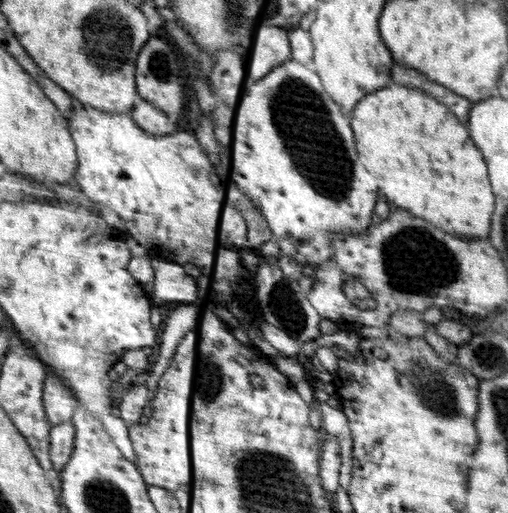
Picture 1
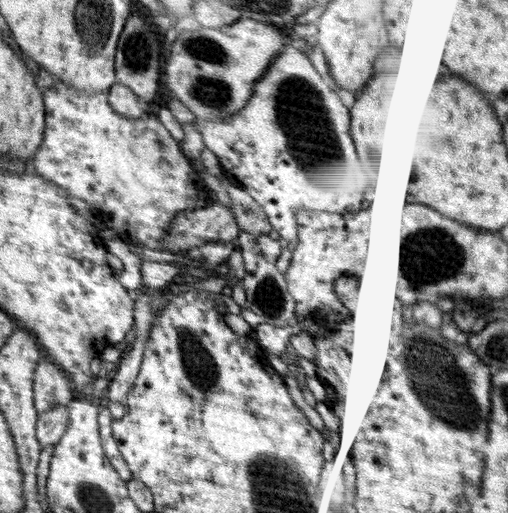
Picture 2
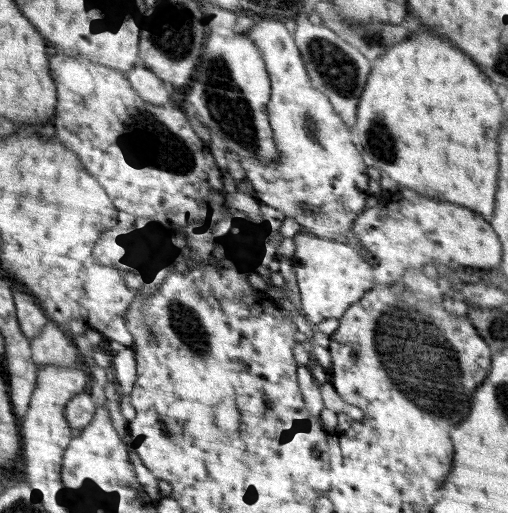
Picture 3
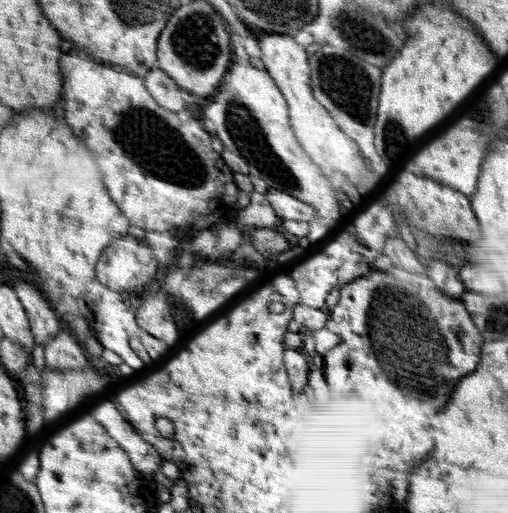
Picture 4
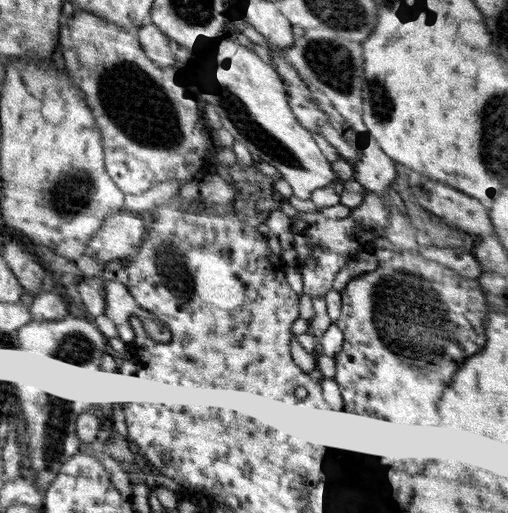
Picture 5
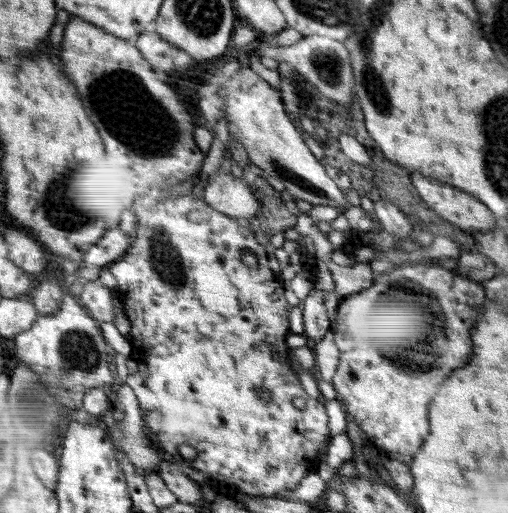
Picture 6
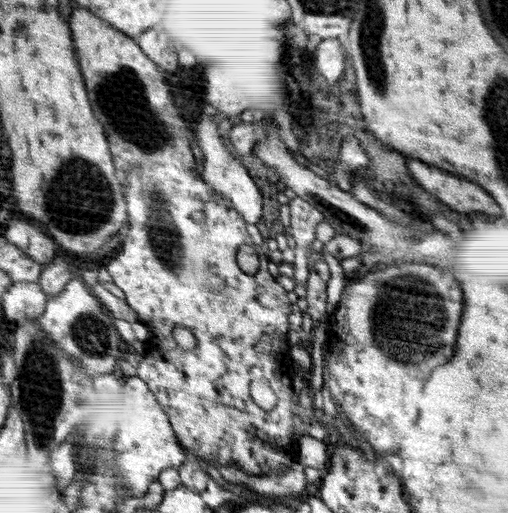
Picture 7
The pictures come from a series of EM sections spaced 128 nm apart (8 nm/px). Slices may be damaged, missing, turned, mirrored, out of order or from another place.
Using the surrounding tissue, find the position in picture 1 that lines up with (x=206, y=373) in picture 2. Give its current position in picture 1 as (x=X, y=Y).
(x=209, y=374)

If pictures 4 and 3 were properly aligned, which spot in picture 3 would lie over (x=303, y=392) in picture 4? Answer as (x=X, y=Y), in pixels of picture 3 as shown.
(x=315, y=404)

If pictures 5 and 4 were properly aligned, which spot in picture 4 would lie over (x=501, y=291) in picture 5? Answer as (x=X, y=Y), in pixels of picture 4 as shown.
(x=491, y=303)

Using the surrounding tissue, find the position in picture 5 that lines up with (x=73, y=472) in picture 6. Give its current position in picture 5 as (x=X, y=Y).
(x=66, y=498)

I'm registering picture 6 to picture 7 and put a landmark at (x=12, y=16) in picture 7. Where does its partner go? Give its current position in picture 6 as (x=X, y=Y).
(x=9, y=19)

